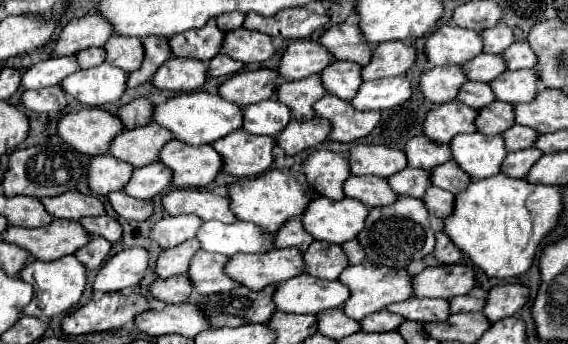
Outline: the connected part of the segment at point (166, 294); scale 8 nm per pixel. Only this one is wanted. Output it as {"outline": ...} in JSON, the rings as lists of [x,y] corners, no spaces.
{"outline":[[[187,275],[157,279],[149,285],[151,297],[155,297],[159,301],[165,301],[165,303],[183,303],[183,301],[187,301],[191,291],[193,291],[193,285],[189,285]]]}

